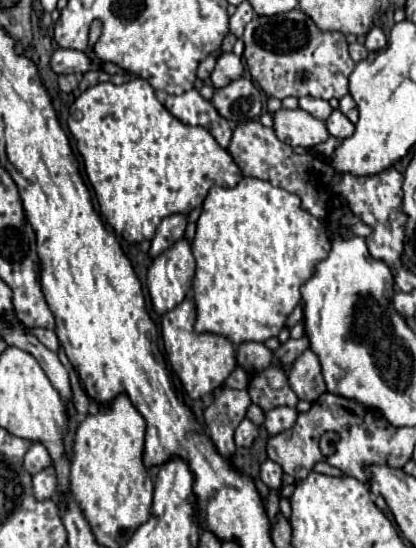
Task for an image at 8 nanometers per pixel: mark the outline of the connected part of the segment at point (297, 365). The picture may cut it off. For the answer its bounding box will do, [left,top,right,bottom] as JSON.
[288,349,326,403]

